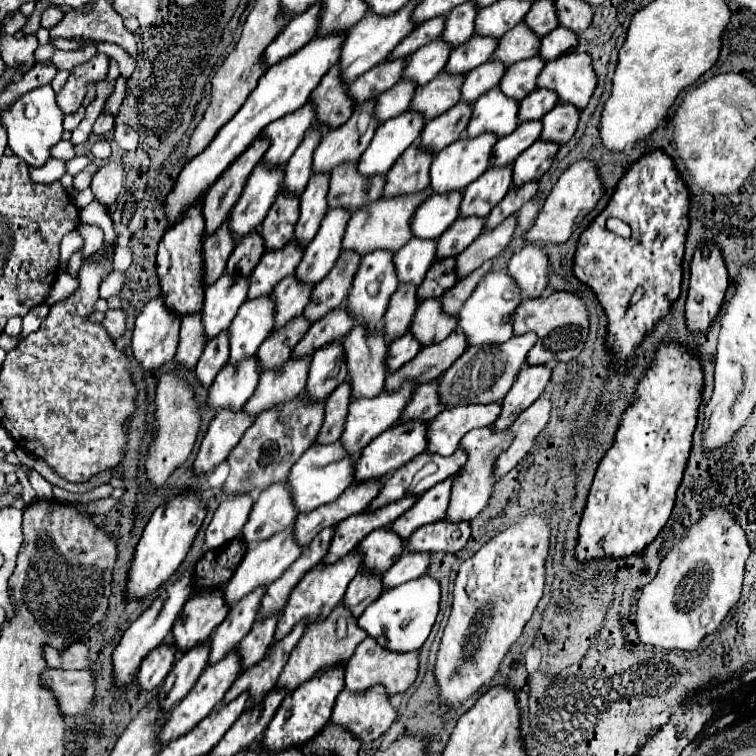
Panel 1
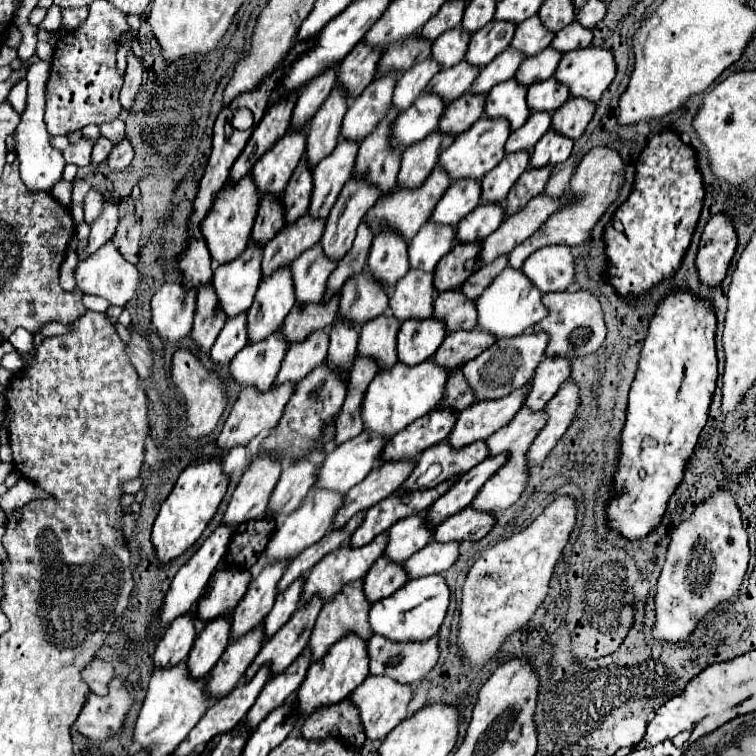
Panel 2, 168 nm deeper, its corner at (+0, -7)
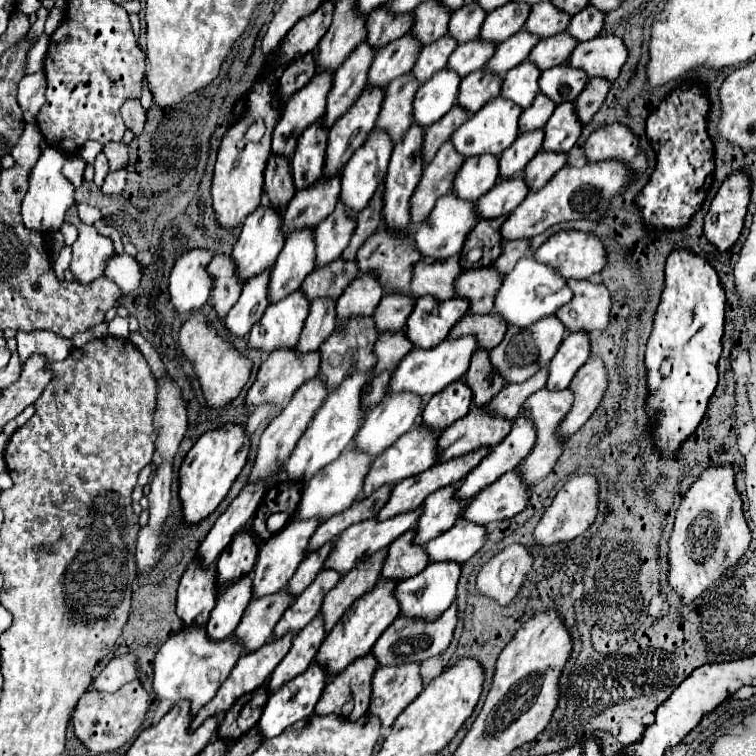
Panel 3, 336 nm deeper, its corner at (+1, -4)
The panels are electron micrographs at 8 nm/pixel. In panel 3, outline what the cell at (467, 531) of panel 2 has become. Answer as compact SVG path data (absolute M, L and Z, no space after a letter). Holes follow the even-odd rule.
M514 469L480 491L466 505L462 517L478 525L510 519L528 505L528 491L530 487L522 481L518 469Z

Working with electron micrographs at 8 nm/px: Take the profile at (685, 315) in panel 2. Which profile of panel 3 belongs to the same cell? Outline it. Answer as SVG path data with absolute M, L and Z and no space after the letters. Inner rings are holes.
M674 249L666 261L666 287L646 345L650 387L648 411L652 413L654 407L664 411L664 421L658 431L658 447L664 457L676 455L680 445L694 433L716 389L716 365L722 353L724 335L724 307L724 287L706 257L690 249Z

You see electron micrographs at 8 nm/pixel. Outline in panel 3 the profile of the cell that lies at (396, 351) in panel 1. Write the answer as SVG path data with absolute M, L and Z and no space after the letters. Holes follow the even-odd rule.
M422 297L408 319L406 335L416 347L428 349L444 341L450 329L468 313L468 299L454 297L438 303L434 297Z

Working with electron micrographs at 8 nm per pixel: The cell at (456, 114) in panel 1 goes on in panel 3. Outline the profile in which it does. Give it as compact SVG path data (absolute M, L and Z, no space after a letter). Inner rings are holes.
M488 69L472 71L460 83L458 105L462 103L462 107L466 111L476 113L490 99L498 97L500 95L500 89L502 89L502 77L500 75L496 75L496 73L488 71Z

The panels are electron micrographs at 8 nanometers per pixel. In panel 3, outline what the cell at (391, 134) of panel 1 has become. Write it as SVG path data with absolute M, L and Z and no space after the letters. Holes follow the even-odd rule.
M450 69L436 71L424 85L420 85L414 99L414 123L428 127L444 117L458 97L460 77Z

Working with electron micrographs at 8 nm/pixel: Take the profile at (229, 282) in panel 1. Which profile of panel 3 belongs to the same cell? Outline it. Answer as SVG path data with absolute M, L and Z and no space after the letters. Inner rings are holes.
M264 201L262 205L256 207L256 211L250 213L250 217L246 217L244 229L232 251L232 259L238 263L238 277L242 281L246 281L246 279L262 273L264 269L272 267L274 259L278 257L278 253L284 247L284 239L286 239L286 235L282 235L282 211L272 207L268 201Z

